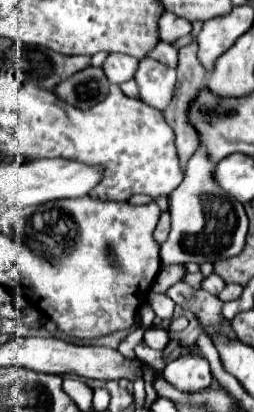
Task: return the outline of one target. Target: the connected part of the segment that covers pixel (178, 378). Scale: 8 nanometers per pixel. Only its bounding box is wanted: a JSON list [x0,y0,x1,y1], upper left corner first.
[162,349,212,393]

